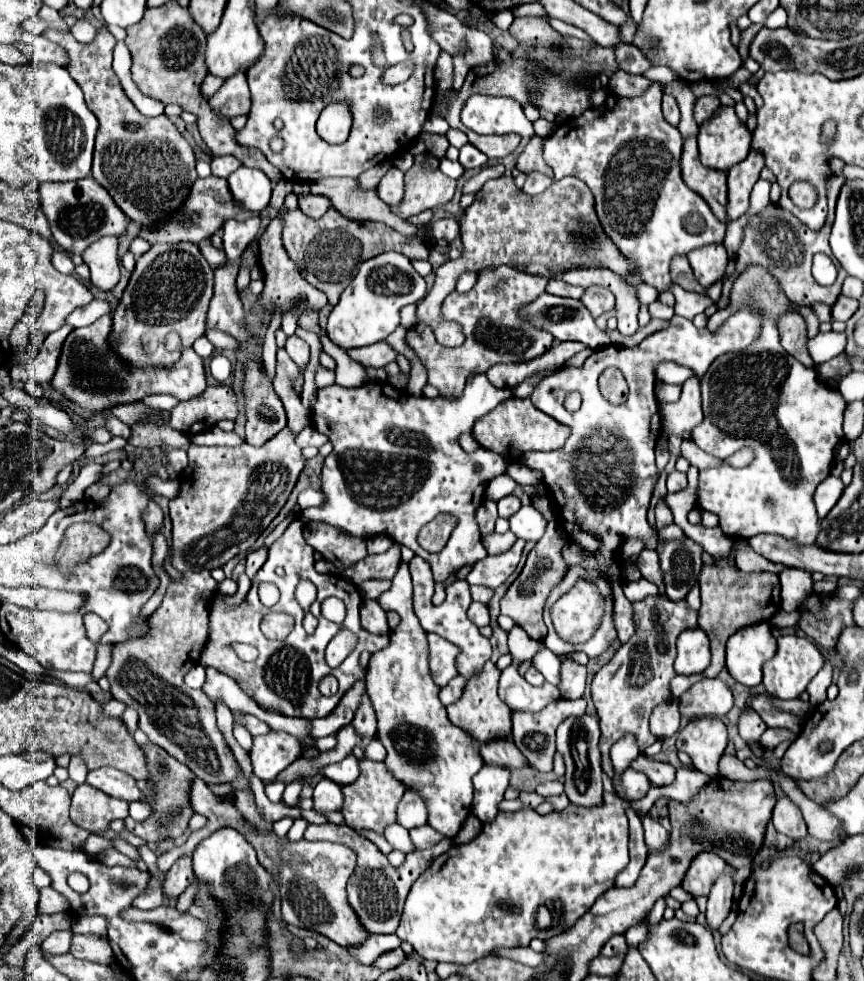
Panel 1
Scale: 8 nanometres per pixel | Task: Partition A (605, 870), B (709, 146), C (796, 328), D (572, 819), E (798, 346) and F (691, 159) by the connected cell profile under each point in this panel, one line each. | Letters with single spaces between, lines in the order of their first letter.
A D
B
C E
F

